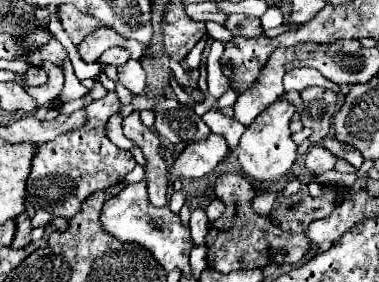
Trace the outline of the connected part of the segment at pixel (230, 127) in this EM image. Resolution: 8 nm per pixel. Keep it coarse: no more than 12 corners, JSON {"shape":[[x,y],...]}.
{"shape":[[209,110],[201,120],[211,132],[225,136],[231,152],[243,128],[235,118]]}

